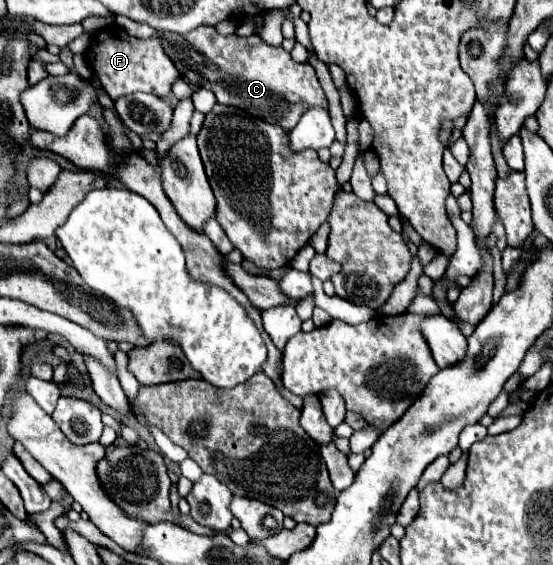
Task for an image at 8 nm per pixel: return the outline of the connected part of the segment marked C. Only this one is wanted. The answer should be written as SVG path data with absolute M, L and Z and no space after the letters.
M116 16L116 22L136 38L162 38L168 58L174 62L182 78L194 86L214 92L220 104L248 110L264 122L278 124L282 130L292 130L310 106L326 108L324 90L310 64L300 64L290 58L282 46L270 46L260 36L240 38L220 36L214 26L200 26L188 34L156 32L148 24L132 22L126 16Z

